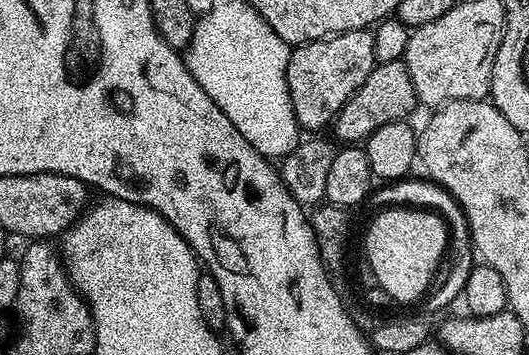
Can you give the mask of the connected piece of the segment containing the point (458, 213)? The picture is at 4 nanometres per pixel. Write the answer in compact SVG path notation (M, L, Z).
M406 178L402 181L394 181L390 184L378 187L370 195L370 205L375 205L375 208L383 208L386 206L410 206L426 208L443 215L443 218L448 226L449 239L446 247L445 267L444 267L440 282L428 297L429 306L433 310L439 310L449 305L453 300L460 299L460 296L465 291L467 278L470 277L470 272L475 263L475 249L473 247L472 236L469 230L469 224L466 222L465 212L457 205L456 200L442 186L434 182L420 178L421 180L413 180L414 178Z

